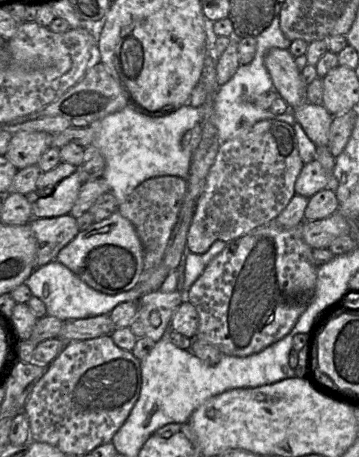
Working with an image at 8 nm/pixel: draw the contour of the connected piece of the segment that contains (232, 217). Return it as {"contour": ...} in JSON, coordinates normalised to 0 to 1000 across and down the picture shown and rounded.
{"contour":[[[763,260],[727,263],[688,289],[621,311],[546,444],[521,512],[524,549],[565,556],[602,525],[627,532],[643,530],[763,481],[799,453],[813,431],[825,427],[822,400],[844,363],[822,287],[797,267]]]}

